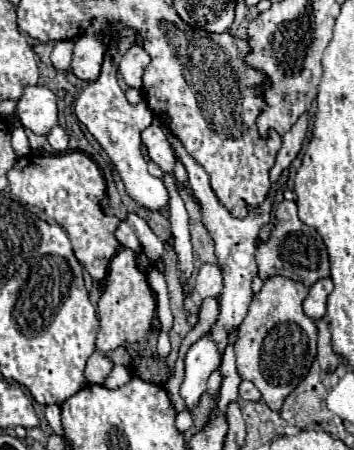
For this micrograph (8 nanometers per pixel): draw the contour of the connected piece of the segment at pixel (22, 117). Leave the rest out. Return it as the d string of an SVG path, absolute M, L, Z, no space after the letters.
M28 85L18 101L18 121L36 135L48 135L58 123L56 95L42 85Z

